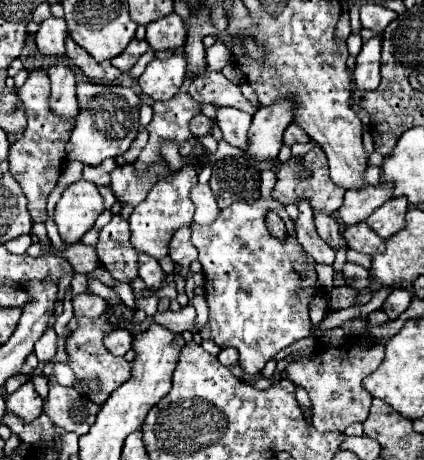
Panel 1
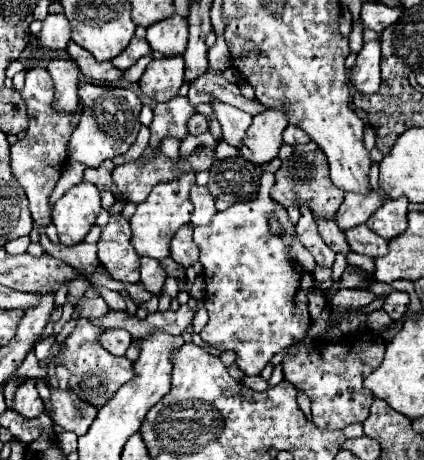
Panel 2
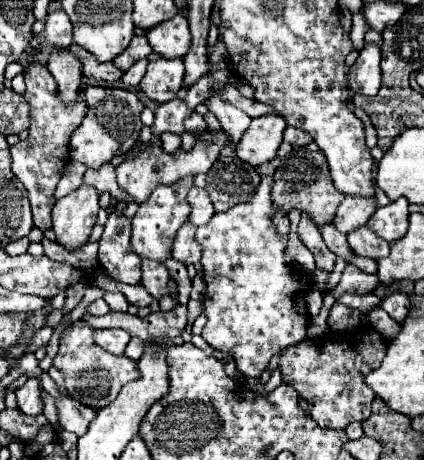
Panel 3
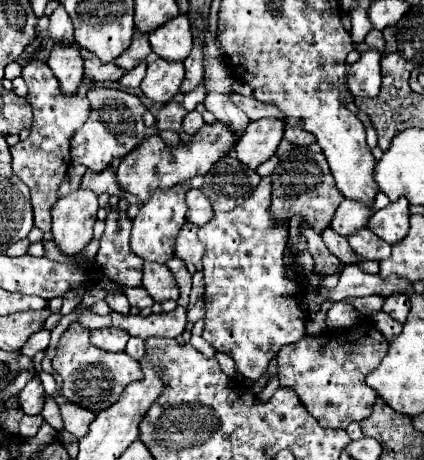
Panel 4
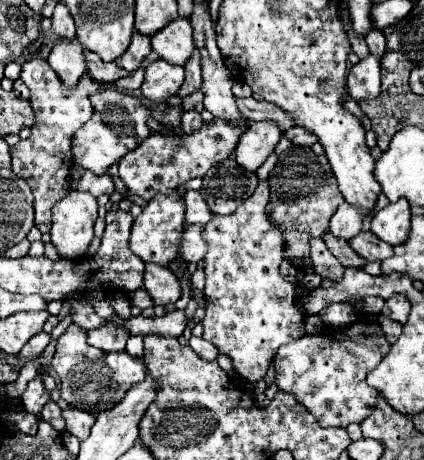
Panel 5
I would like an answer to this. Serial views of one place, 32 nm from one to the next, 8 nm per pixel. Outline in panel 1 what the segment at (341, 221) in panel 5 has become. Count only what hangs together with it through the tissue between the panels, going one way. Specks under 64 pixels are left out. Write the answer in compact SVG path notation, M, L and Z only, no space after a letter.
M378 182L376 186L366 184L362 188L348 190L344 196L344 204L338 210L342 222L346 226L364 222L378 206L382 206L390 198L392 190L394 190L394 184L390 182Z

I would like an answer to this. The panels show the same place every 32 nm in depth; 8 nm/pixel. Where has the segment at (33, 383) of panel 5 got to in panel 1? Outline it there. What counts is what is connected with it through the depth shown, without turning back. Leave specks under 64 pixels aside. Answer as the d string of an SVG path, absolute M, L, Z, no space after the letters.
M26 382L6 398L6 414L14 414L24 422L32 422L42 414L42 398L32 382Z

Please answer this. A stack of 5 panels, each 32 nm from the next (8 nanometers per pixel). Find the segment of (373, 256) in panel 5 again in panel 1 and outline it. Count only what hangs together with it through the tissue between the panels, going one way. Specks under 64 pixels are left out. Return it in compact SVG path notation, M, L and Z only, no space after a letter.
M364 222L348 226L344 232L344 238L346 238L348 248L352 248L352 250L358 250L358 252L364 252L370 256L384 252L384 240L372 228L368 228L368 224L364 224Z

